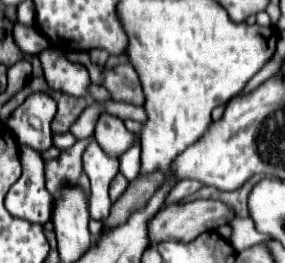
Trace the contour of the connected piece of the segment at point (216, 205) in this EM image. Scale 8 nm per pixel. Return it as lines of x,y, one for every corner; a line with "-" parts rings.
192,200
192,202
180,202
180,204
170,204
164,206
148,224
150,232
150,246
156,246
162,240
174,240
174,242
190,242
202,232
218,230
220,226
228,224
234,220
232,208
228,204
222,204
220,200

